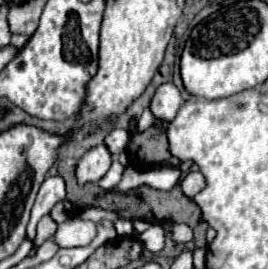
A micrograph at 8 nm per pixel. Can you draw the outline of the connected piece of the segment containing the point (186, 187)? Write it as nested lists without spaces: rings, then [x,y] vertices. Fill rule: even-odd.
[[[188,172],[188,174],[182,178],[182,182],[180,182],[180,188],[182,188],[182,192],[184,192],[188,198],[196,196],[204,186],[206,186],[204,176],[194,176],[194,172]]]

